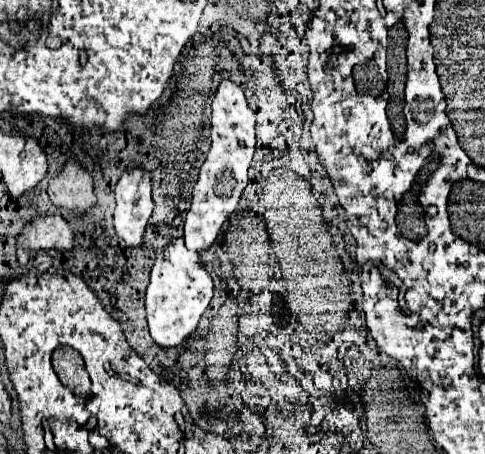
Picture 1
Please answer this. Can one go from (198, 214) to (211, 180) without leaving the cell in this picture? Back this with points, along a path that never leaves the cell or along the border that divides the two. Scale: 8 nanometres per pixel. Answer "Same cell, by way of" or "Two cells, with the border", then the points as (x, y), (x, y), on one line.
Same cell, by way of (208, 207), (211, 199)

